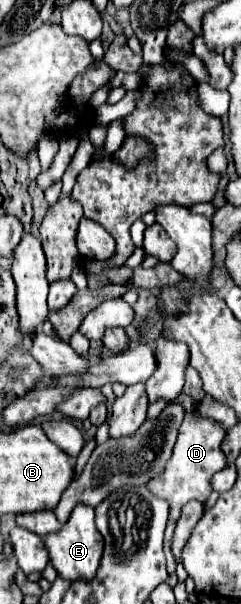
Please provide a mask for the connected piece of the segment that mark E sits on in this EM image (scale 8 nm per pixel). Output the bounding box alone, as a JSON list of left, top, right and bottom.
[44,503,104,583]

